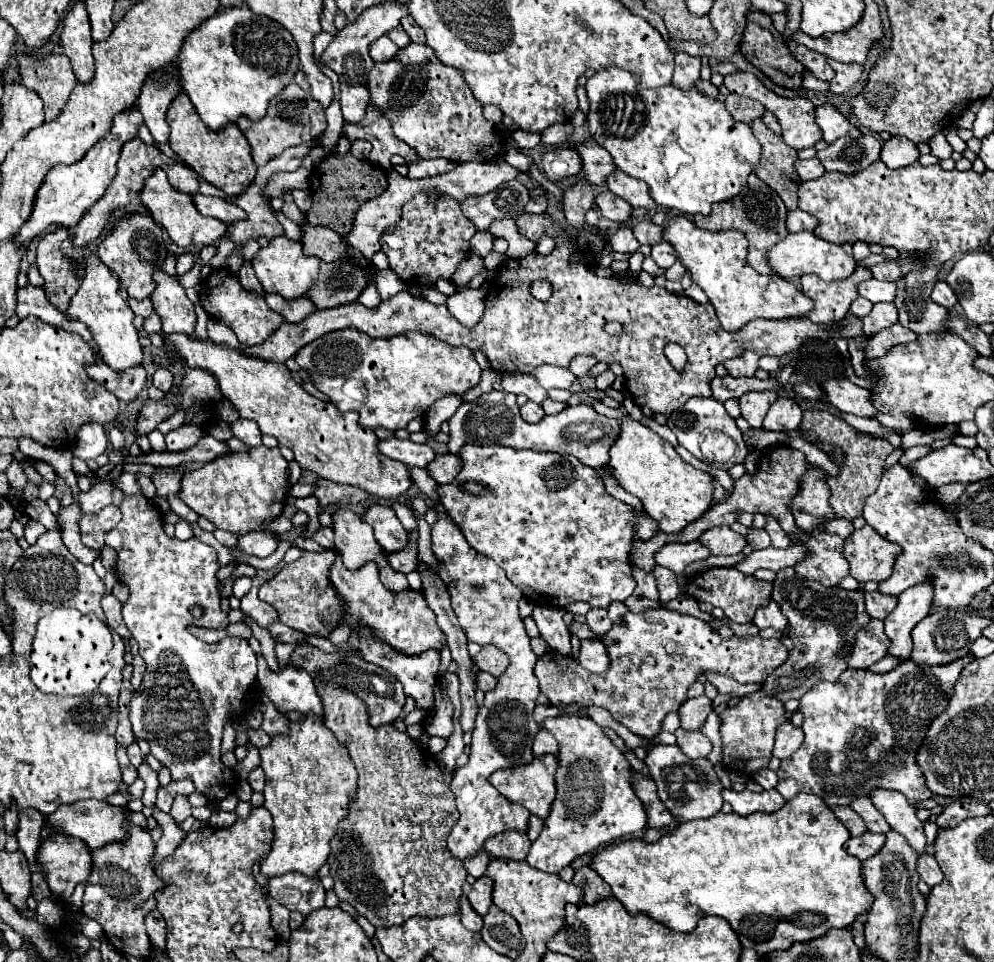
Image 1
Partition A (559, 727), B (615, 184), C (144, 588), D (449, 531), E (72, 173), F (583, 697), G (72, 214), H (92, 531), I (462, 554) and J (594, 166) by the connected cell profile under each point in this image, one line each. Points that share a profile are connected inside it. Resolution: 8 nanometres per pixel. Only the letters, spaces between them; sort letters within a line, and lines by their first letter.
A
B
C
D I
E G
F
H
J

